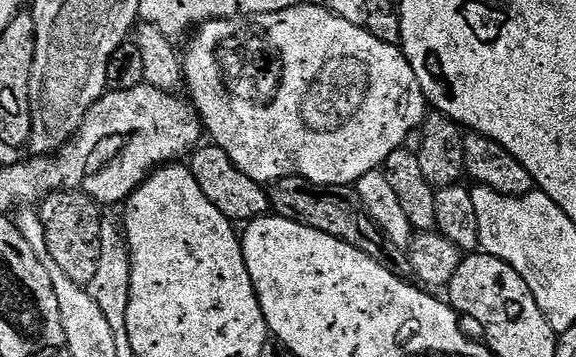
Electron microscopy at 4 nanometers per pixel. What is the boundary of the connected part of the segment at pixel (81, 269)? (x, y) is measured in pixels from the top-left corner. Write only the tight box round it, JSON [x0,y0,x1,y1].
[40,190,104,288]

